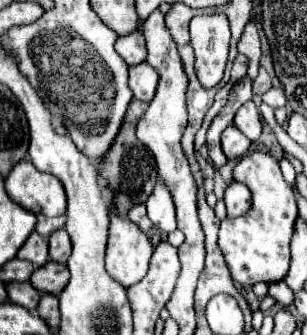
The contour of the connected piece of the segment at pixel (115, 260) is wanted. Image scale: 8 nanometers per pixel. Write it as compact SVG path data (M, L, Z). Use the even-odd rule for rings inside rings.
M101 179L101 185L105 187L105 195L109 197L109 217L111 217L111 225L109 225L109 241L107 241L107 255L105 255L105 265L107 265L107 273L119 281L123 287L131 287L135 283L139 283L147 269L149 269L149 259L153 253L151 241L147 237L147 233L143 233L133 221L129 221L127 217L119 217L117 209L113 205L115 199L115 191L107 185L107 181Z

